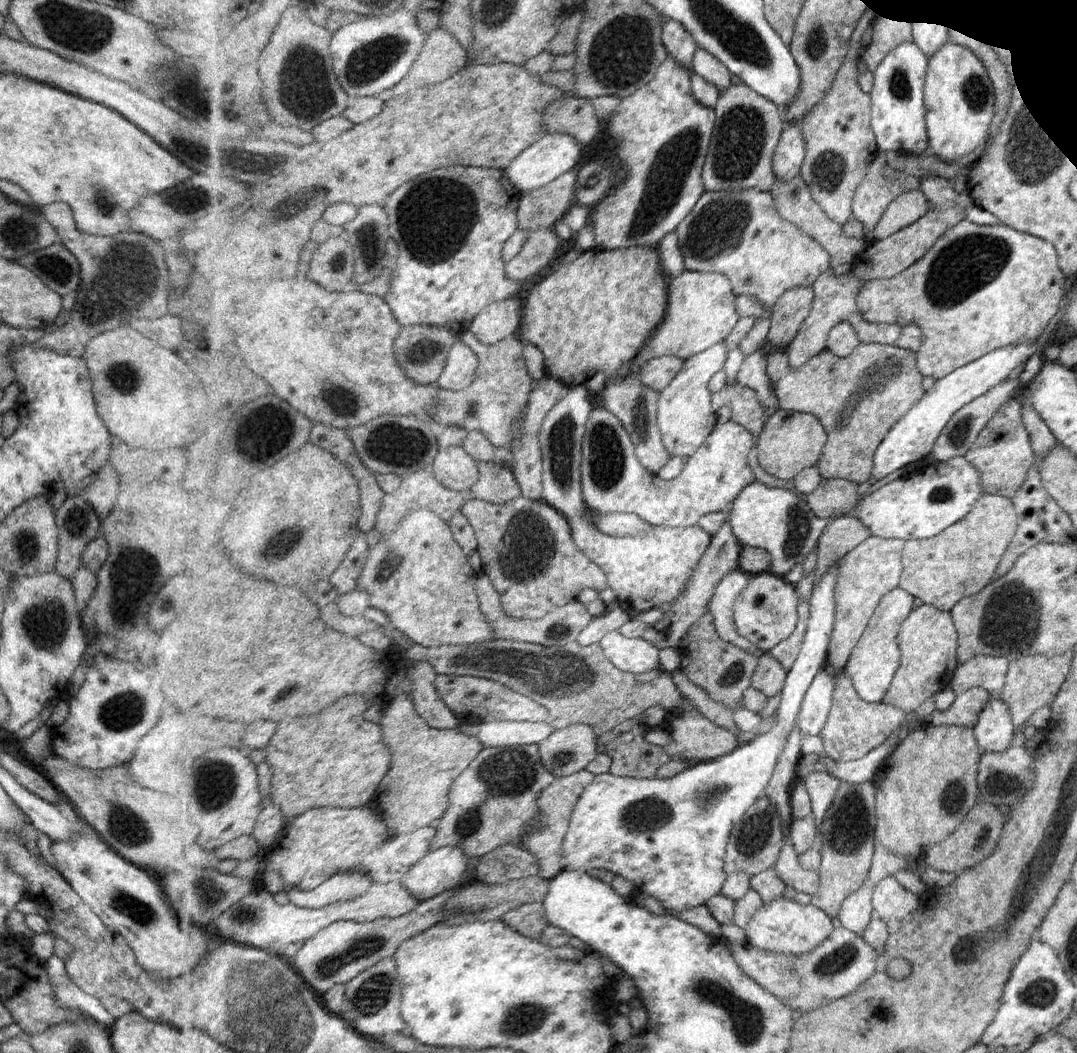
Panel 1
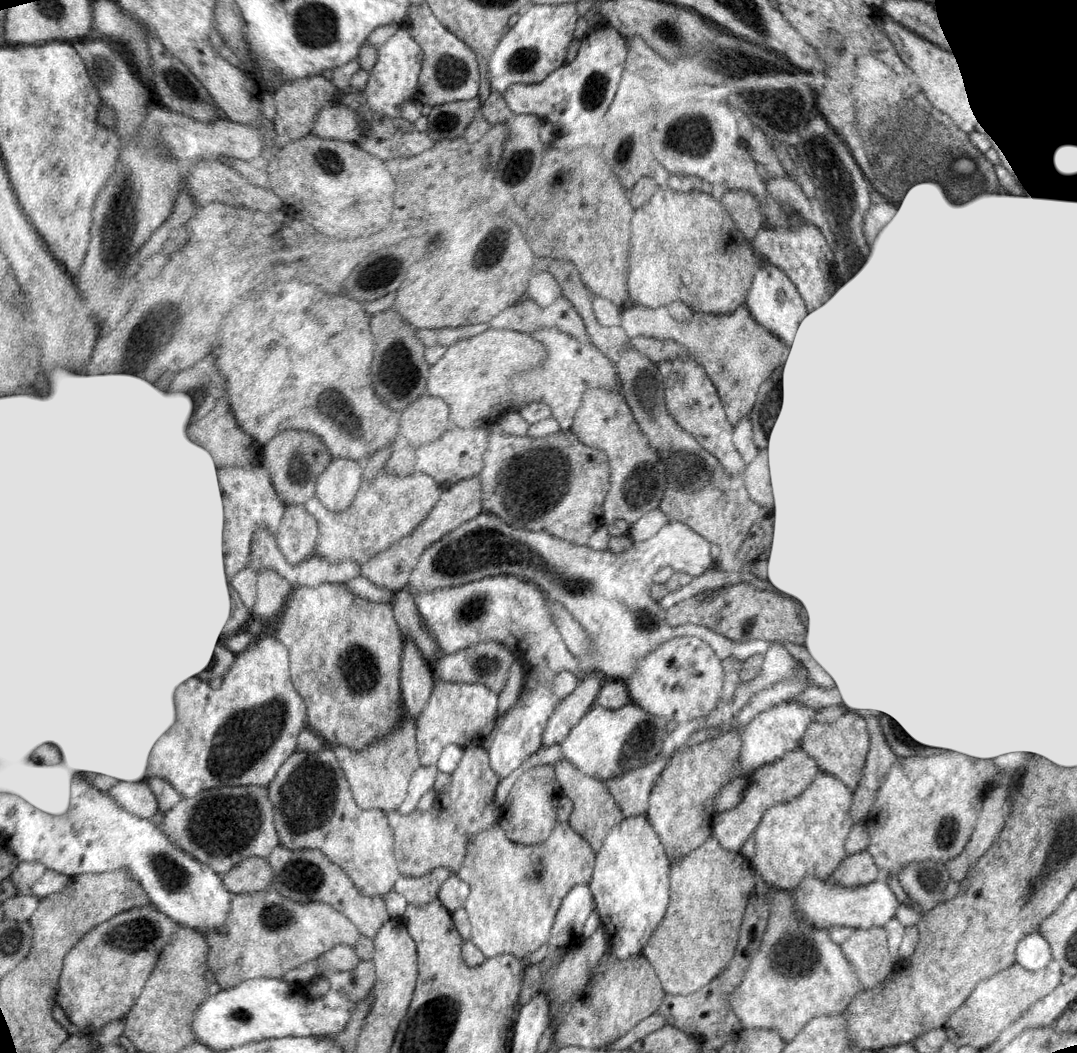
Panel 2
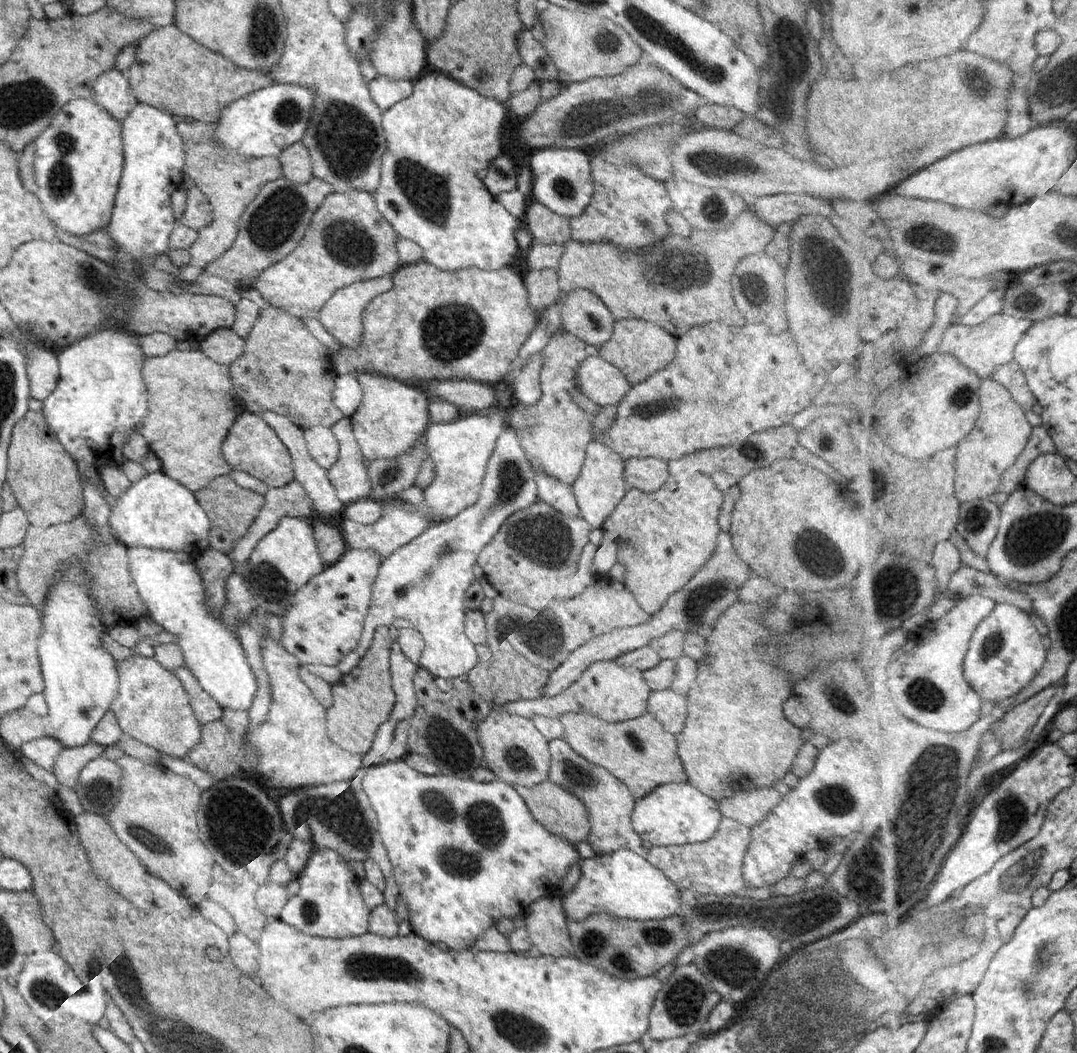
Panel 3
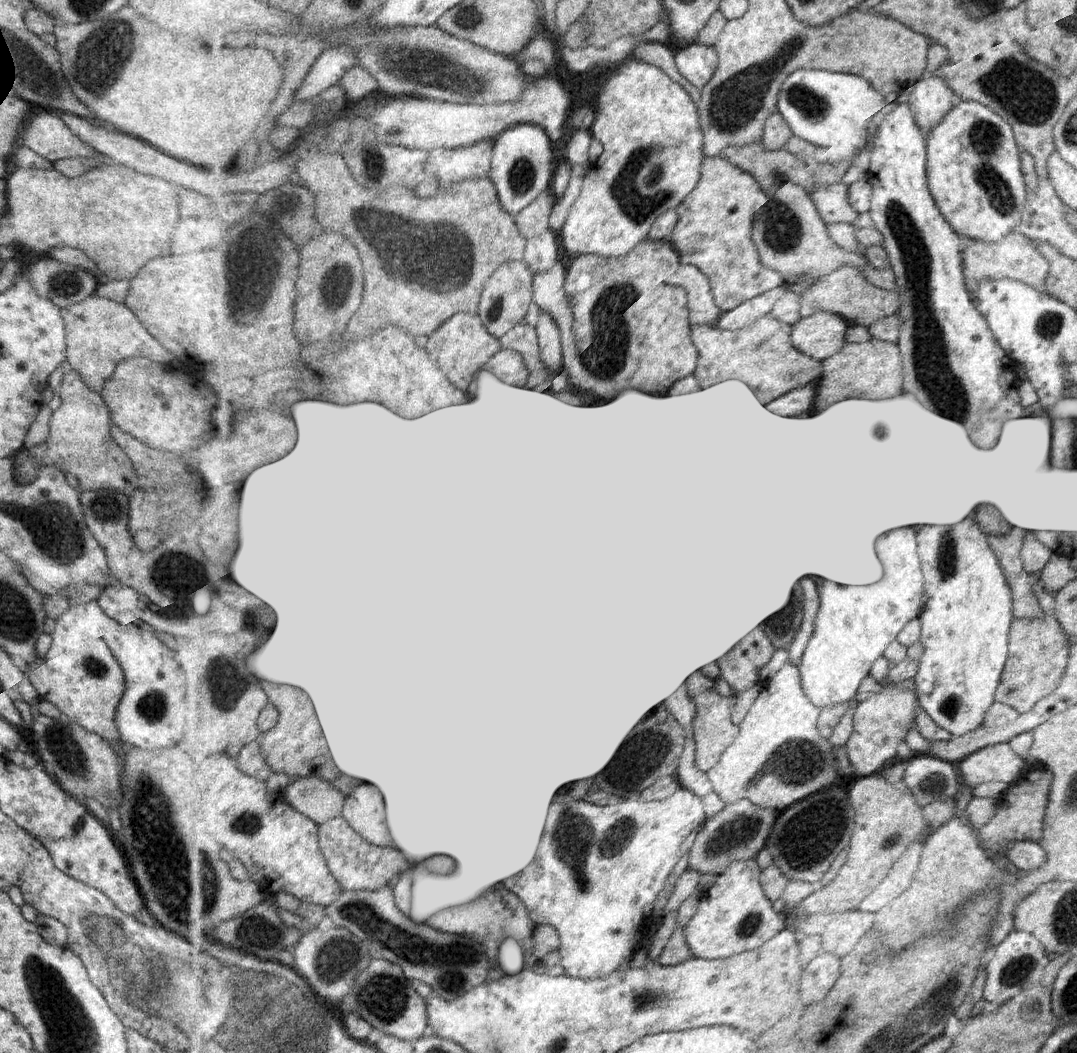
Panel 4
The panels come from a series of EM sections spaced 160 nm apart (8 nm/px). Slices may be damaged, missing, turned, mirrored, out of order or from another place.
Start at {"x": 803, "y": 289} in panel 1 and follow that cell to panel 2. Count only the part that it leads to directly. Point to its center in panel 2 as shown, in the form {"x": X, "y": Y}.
{"x": 423, "y": 840}

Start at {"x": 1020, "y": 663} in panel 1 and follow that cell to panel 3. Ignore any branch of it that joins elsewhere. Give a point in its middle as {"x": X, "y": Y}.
{"x": 21, "y": 726}

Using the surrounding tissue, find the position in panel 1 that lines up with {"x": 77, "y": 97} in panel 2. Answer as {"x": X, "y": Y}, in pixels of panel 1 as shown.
{"x": 46, "y": 171}

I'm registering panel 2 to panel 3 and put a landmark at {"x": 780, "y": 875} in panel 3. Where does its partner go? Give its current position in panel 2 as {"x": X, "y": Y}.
{"x": 798, "y": 196}

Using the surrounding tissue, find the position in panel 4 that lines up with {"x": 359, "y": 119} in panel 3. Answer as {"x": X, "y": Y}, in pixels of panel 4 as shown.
{"x": 721, "y": 98}

